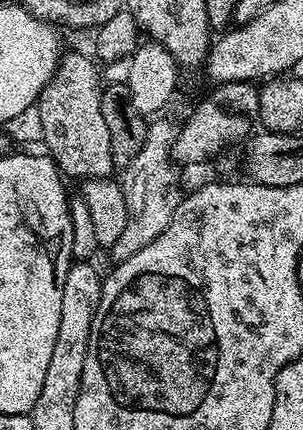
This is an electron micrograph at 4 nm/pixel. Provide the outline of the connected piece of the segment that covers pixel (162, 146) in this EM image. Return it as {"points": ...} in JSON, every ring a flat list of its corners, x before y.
{"points":[[156,117,148,123,148,132,138,149,138,153,123,168,124,179,119,180,120,188,126,197,126,213,128,220,126,227,122,229,122,235,110,248,113,260,119,261,126,257,134,257,138,249,150,245,166,225,170,225,170,217,174,217,174,209,178,209,182,198,180,191,180,175,178,164,173,156,172,147,176,144,177,124,168,119]]}

